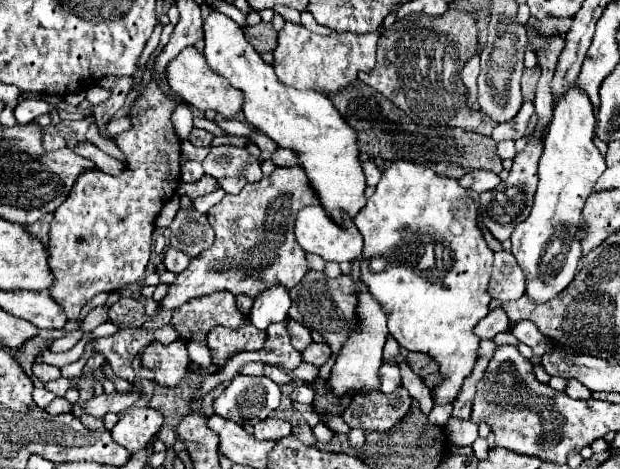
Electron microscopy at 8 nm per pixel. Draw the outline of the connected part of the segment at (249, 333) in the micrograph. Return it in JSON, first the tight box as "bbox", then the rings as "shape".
{"bbox":[207,316,265,366],"shape":[[[243,316],[241,328],[213,326],[207,334],[207,346],[211,350],[211,360],[215,366],[223,366],[237,352],[261,350],[265,340],[265,330],[257,330],[247,316]]]}

